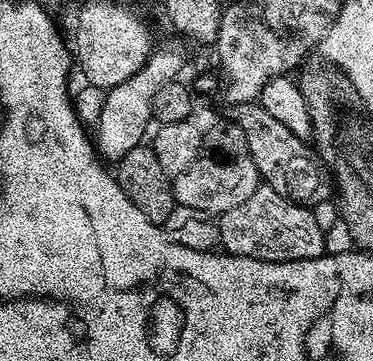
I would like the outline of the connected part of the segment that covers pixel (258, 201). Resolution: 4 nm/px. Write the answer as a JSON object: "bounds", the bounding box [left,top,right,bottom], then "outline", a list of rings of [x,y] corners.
{"bounds":[218,184,324,261],"outline":[[[260,184],[257,191],[253,191],[253,195],[249,195],[249,199],[245,199],[245,203],[237,203],[237,207],[233,207],[229,211],[218,214],[219,222],[219,245],[233,257],[252,257],[253,259],[261,259],[262,261],[300,261],[301,259],[313,259],[314,257],[324,256],[323,249],[323,229],[319,226],[319,221],[310,213],[306,204],[298,201],[290,201],[285,195],[281,195],[268,185]]]}

